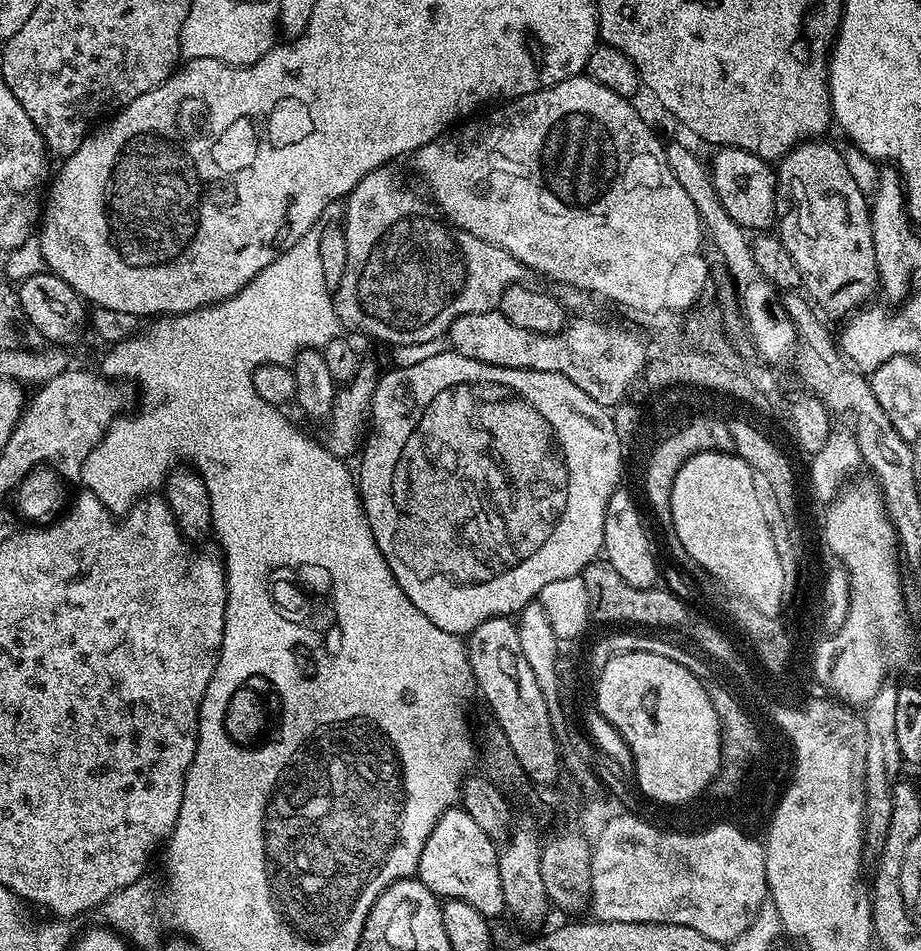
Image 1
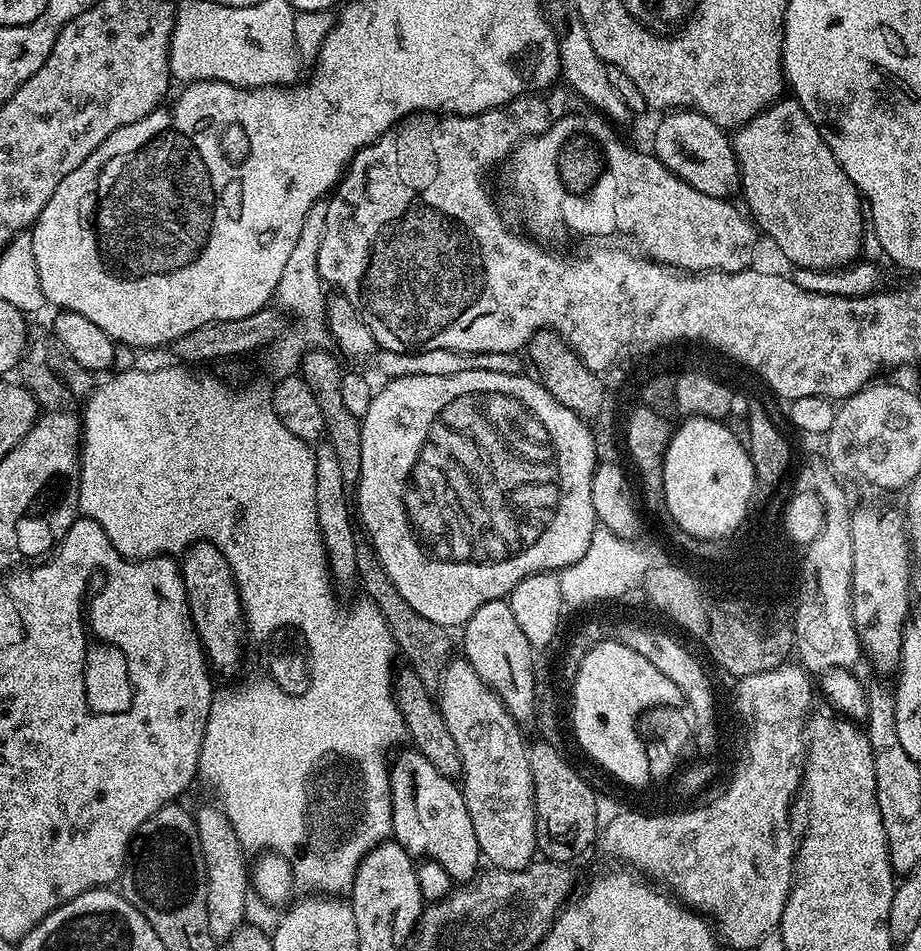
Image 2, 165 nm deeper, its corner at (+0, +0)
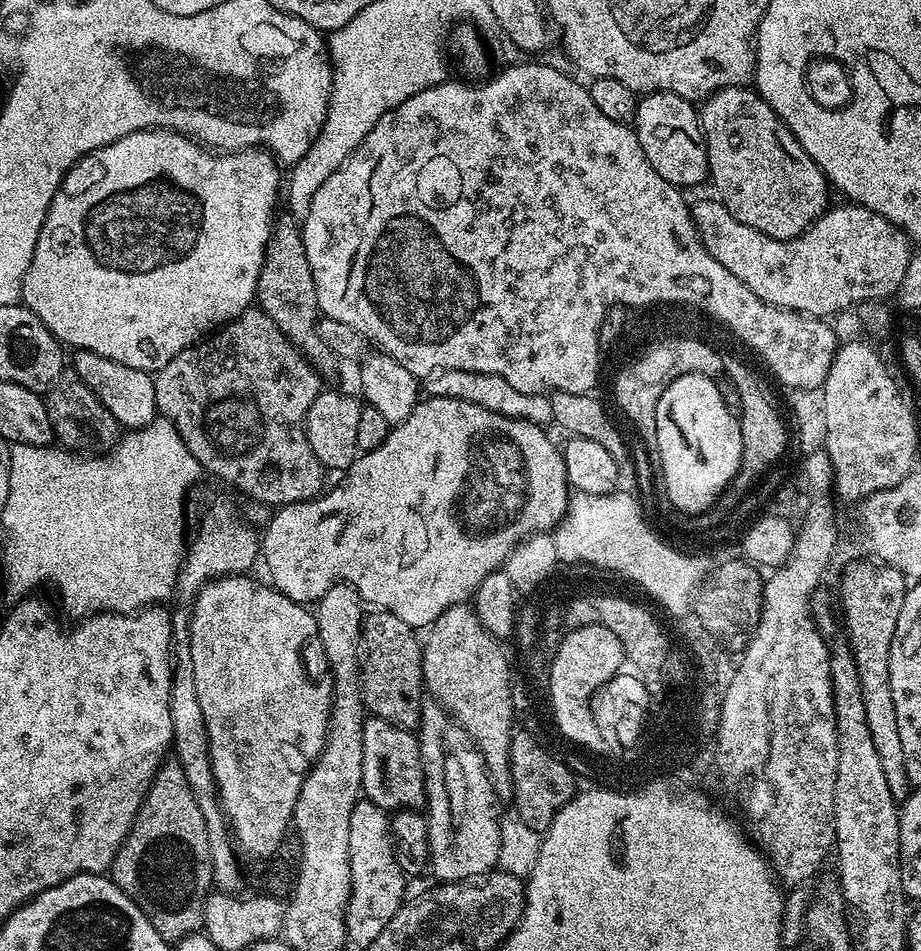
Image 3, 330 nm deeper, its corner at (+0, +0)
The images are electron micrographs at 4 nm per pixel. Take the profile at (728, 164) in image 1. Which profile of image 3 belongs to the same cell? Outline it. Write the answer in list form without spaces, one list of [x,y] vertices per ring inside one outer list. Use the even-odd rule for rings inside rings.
[[[669,92],[641,95],[636,105],[634,127],[638,142],[642,142],[642,154],[646,154],[650,166],[654,166],[666,182],[689,190],[709,179],[704,131],[700,129],[700,113],[693,101]]]

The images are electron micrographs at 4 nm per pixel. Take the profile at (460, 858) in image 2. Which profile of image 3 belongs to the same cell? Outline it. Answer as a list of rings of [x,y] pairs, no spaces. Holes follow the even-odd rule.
[[[371,715],[362,730],[362,792],[370,802],[385,810],[419,809],[425,803],[424,763],[419,739],[406,728],[394,726]]]

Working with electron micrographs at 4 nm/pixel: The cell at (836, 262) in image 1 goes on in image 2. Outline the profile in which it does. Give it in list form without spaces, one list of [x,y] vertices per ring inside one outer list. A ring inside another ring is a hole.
[[[781,98],[769,108],[763,108],[757,116],[735,129],[731,142],[740,164],[740,192],[748,203],[747,211],[755,227],[780,247],[789,265],[839,270],[859,257],[856,255],[864,244],[864,232],[866,236],[866,208],[861,194],[854,182],[850,182],[846,170],[842,170],[838,158],[834,158],[830,146],[826,146],[818,126],[814,126],[796,99]]]

